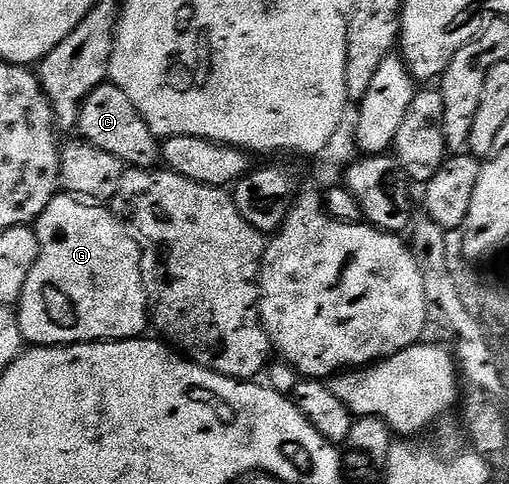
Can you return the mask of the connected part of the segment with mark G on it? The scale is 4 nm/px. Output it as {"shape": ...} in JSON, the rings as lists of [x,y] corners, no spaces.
{"shape":[[[57,195],[48,204],[44,214],[35,221],[34,228],[40,240],[40,254],[26,279],[26,287],[18,302],[20,330],[29,346],[83,345],[85,341],[135,341],[143,334],[140,332],[144,328],[149,328],[150,297],[148,301],[148,293],[144,290],[144,277],[140,274],[140,249],[136,246],[137,238],[130,232],[129,226],[112,212],[111,208],[100,203],[81,203],[71,195]]]}

